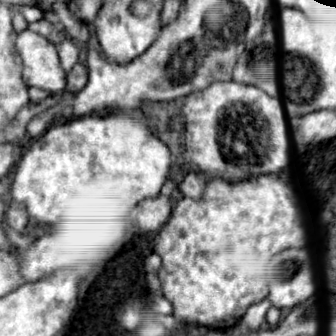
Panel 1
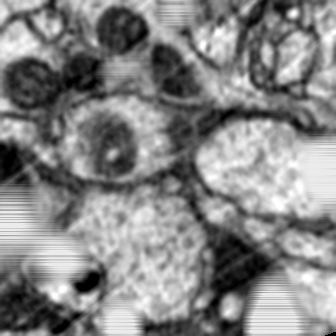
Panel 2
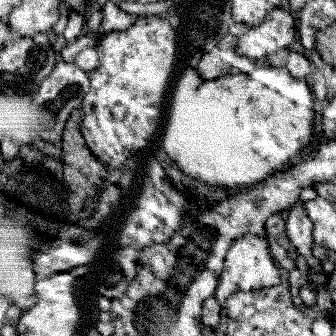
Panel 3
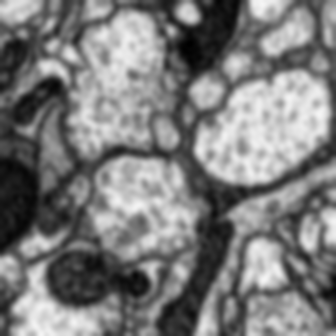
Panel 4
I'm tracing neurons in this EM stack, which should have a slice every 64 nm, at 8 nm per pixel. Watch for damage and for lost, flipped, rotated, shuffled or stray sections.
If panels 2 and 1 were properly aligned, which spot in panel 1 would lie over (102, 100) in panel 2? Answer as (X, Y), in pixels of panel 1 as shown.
(245, 89)

